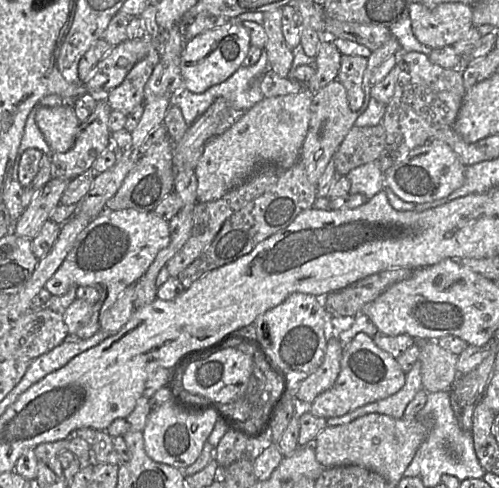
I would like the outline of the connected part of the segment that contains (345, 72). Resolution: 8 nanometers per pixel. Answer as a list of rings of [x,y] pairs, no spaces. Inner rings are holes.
[[[342,55],[337,80],[344,85],[348,93],[350,108],[360,109],[365,100],[363,76],[368,58],[357,55]]]

